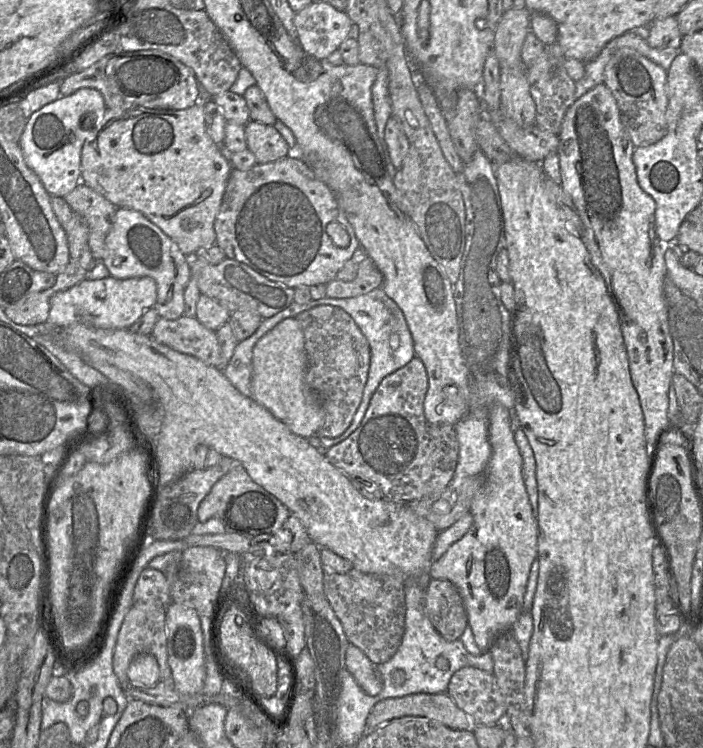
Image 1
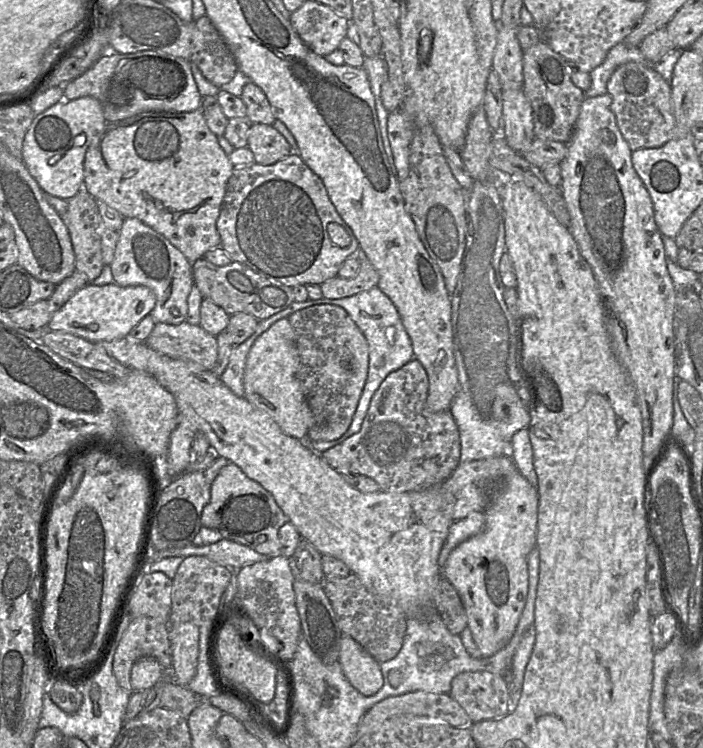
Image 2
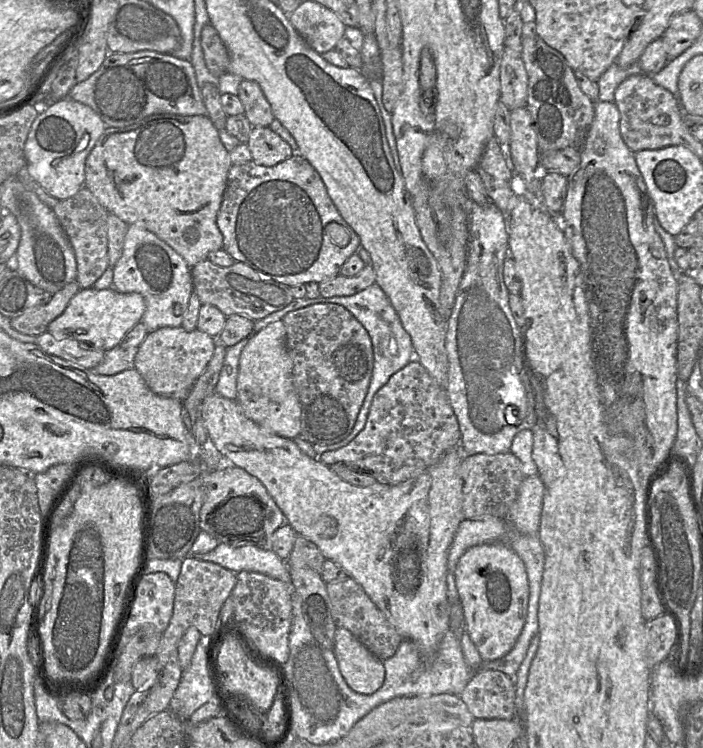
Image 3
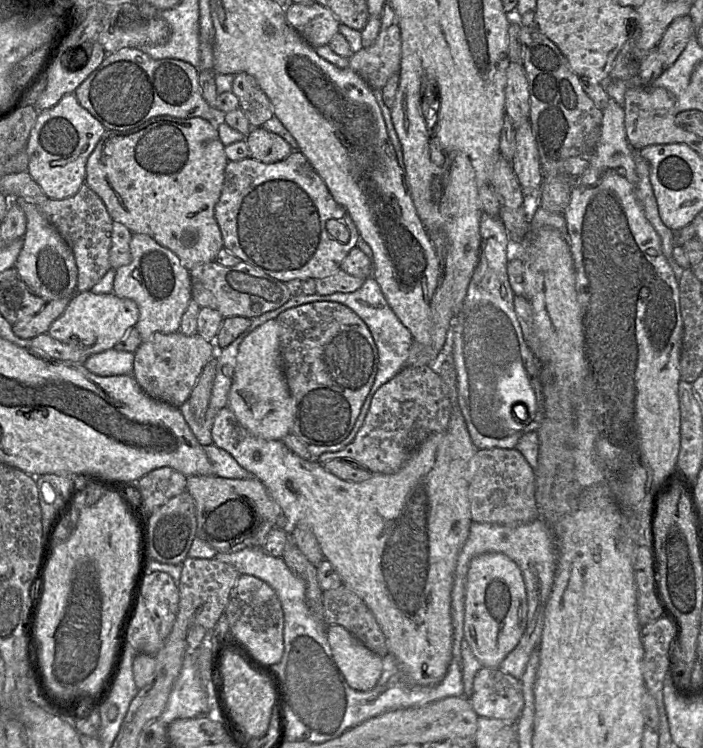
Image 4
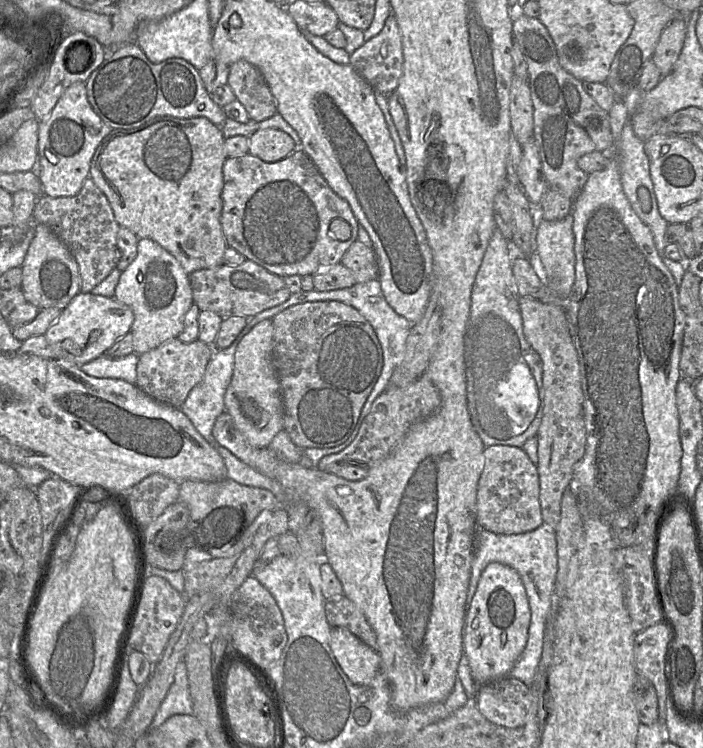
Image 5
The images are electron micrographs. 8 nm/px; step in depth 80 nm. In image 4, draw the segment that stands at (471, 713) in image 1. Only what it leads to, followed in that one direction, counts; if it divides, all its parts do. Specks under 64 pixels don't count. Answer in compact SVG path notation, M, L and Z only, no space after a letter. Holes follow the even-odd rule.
M482 666L475 674L473 693L469 701L479 717L515 723L519 719L524 707L521 681L501 672L498 668Z

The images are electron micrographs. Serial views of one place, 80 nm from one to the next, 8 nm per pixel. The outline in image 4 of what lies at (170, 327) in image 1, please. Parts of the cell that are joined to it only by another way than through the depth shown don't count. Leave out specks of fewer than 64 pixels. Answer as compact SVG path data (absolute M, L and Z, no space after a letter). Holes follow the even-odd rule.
M180 331L172 334L156 333L134 352L133 377L150 397L180 407L188 400L204 366L216 352L215 344L198 333L192 336Z

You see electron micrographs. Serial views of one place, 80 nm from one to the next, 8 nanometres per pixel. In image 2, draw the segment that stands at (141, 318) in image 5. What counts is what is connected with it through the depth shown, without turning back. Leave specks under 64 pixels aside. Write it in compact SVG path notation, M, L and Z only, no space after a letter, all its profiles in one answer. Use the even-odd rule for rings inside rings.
M124 218L120 237L116 244L114 259L110 264L113 283L121 287L145 286L156 297L156 303L150 316L155 324L165 323L179 325L186 321L188 311L188 296L194 286L192 263L174 247L163 235L136 218Z

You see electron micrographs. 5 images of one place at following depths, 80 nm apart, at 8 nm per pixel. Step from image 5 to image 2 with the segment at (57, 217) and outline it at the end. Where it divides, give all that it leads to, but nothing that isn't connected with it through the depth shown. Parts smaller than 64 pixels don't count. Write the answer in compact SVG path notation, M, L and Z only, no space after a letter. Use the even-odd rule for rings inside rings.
M82 188L68 200L68 209L61 217L72 242L75 270L84 273L88 282L93 283L104 267L102 223L96 200Z

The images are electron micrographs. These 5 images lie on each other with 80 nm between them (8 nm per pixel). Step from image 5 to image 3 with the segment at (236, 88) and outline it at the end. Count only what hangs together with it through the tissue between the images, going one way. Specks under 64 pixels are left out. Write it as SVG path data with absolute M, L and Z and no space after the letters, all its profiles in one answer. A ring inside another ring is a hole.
M243 79L237 96L243 104L244 115L252 127L269 127L274 116L269 102L256 82Z

